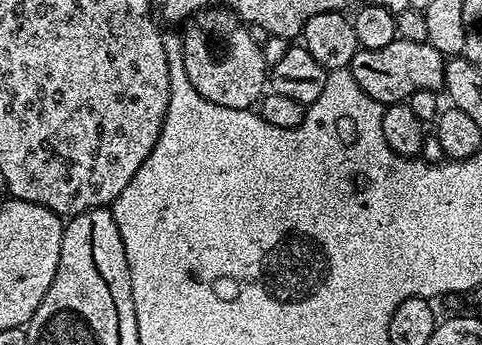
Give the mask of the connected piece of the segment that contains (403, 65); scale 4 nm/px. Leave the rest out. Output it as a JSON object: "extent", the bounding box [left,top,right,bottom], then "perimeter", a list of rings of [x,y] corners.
{"extent":[349,39,446,106],"perimeter":[[[395,39],[387,46],[379,46],[379,50],[361,48],[355,58],[351,58],[349,72],[383,106],[408,101],[415,90],[431,90],[440,93],[445,86],[446,57],[435,50],[435,46],[425,42],[407,42]]]}

